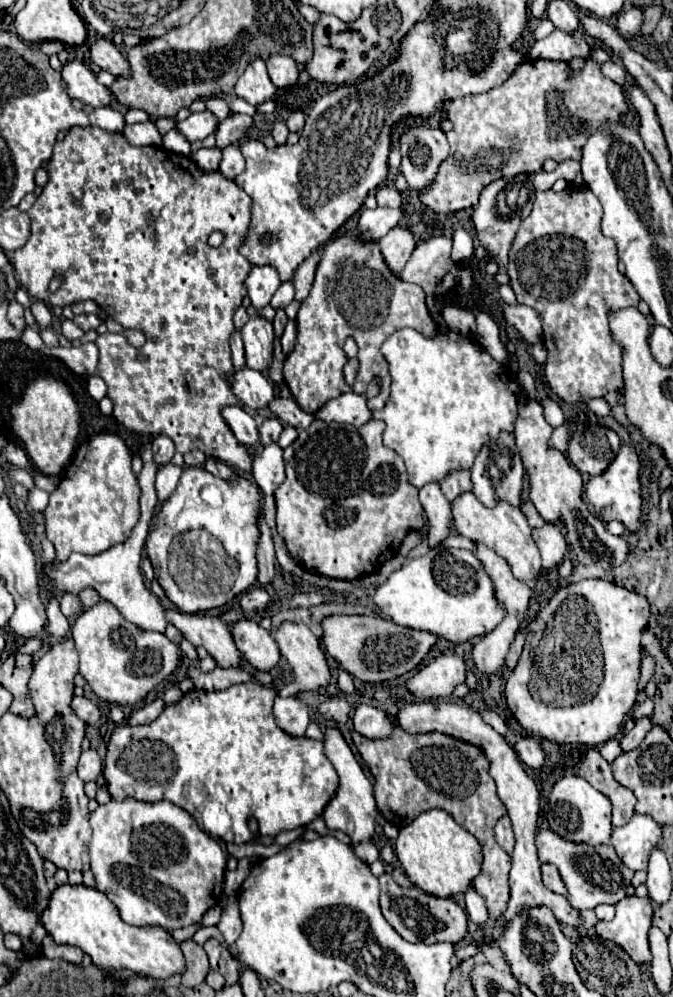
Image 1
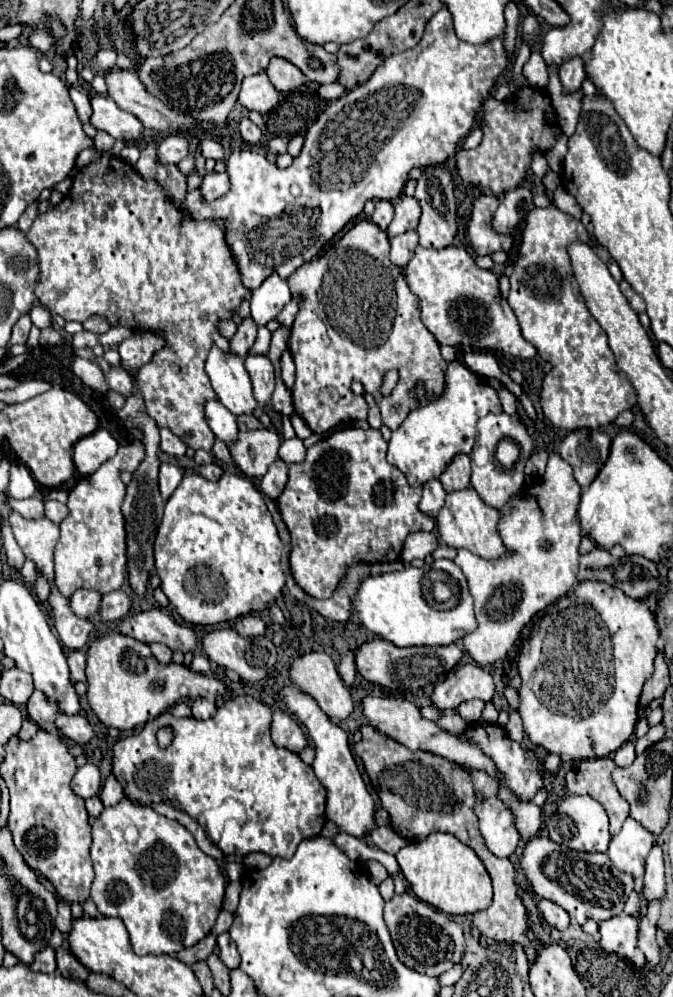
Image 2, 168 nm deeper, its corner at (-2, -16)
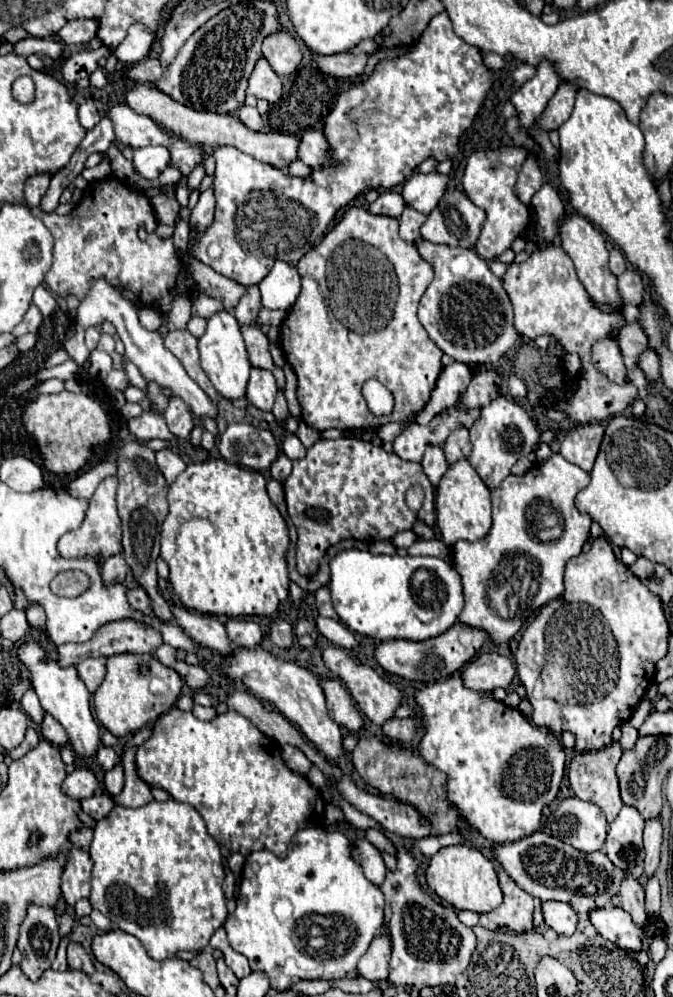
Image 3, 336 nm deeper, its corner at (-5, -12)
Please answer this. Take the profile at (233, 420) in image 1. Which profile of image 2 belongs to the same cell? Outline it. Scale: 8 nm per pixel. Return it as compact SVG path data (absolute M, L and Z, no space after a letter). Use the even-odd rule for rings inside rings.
M218 400L208 402L206 408L204 408L204 414L206 414L210 430L214 432L214 436L218 440L222 440L226 444L232 444L232 442L238 440L240 428L238 428L236 416L228 408L224 408Z

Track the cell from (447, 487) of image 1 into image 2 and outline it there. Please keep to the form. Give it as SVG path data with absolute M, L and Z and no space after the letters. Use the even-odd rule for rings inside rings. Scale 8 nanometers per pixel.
M458 456L440 476L446 492L464 490L470 486L470 456Z

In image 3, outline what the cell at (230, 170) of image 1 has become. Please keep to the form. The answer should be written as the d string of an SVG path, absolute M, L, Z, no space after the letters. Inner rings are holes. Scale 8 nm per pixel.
M209 188L199 196L199 202L197 202L197 206L193 208L193 212L189 216L189 222L193 224L193 228L197 226L195 228L197 236L203 234L213 224L213 214L215 214L215 196Z

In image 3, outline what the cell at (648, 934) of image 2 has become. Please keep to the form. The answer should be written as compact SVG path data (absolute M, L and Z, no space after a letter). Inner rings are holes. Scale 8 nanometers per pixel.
M625 872L623 880L621 880L619 898L621 898L623 910L631 914L631 918L635 920L635 924L643 926L645 920L647 920L647 912L645 912L645 894L643 894L641 882L635 880L635 878L631 876L631 872Z

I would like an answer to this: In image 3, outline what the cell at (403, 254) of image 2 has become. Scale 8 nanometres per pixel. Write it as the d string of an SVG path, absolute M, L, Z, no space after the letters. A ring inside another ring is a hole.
M405 206L403 214L401 214L401 218L399 218L399 224L401 224L399 234L401 234L401 238L407 240L407 242L417 242L417 240L421 238L419 228L421 228L421 224L425 222L425 218L427 218L425 214L417 212L417 210L411 208L411 206Z

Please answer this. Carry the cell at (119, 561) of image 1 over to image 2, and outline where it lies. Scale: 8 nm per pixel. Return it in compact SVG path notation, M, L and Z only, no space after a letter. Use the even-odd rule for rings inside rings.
M152 642L152 644L150 644L150 650L152 650L152 654L158 658L158 662L162 662L162 664L170 664L170 662L172 662L172 650L170 650L166 644Z

